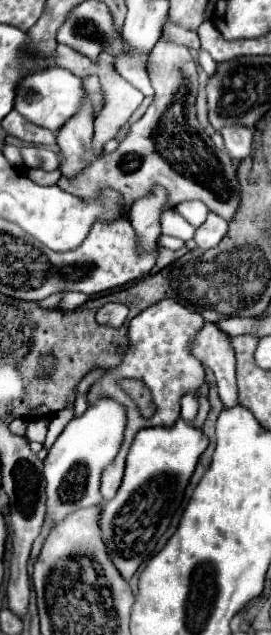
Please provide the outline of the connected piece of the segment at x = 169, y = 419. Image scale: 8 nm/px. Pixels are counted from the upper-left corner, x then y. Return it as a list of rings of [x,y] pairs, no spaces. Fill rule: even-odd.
[[[162,299],[160,303],[150,305],[146,311],[138,313],[128,327],[128,345],[120,349],[120,365],[106,369],[106,373],[92,383],[88,389],[88,405],[96,405],[102,397],[114,397],[120,405],[126,405],[126,433],[122,441],[122,449],[118,451],[118,457],[102,471],[102,495],[104,499],[112,499],[122,483],[122,473],[124,473],[124,459],[130,449],[130,443],[136,435],[136,431],[144,427],[170,427],[178,421],[180,417],[180,397],[188,391],[194,391],[202,385],[204,381],[204,367],[198,359],[194,359],[188,353],[188,343],[192,335],[202,327],[204,319],[200,313],[194,313],[192,309],[186,309],[184,305],[176,303],[174,299]],[[130,377],[130,379],[140,379],[148,385],[152,399],[156,403],[156,413],[150,419],[142,419],[136,413],[136,405],[128,403],[126,393],[116,385],[116,379]]]

